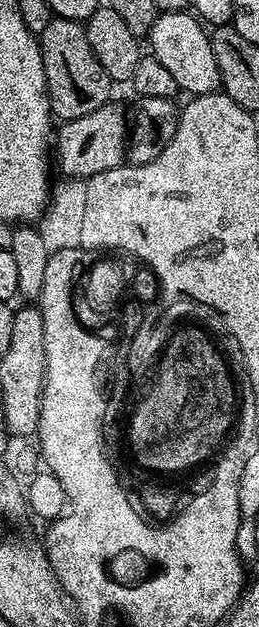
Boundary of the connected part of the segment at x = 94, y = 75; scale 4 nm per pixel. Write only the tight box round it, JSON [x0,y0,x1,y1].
[40,17,111,120]

